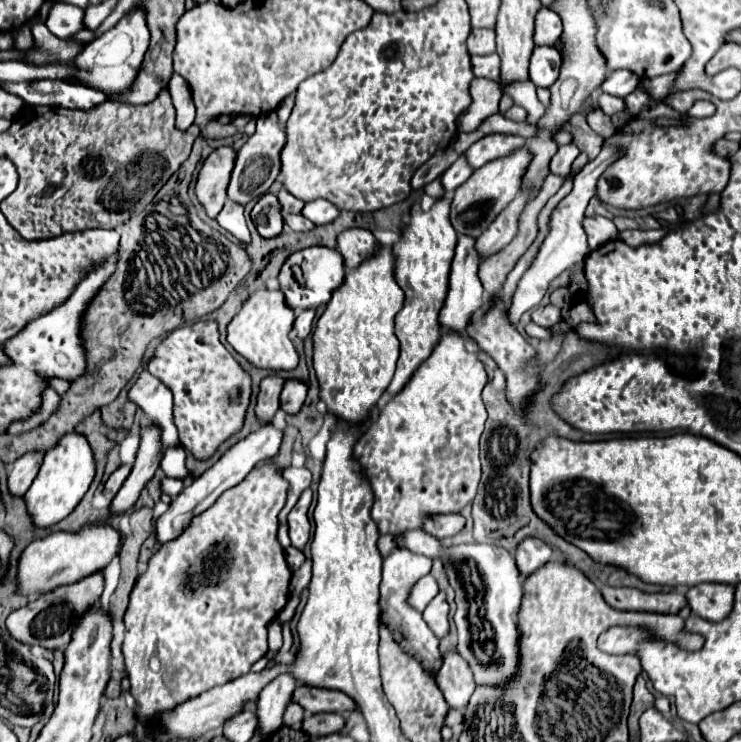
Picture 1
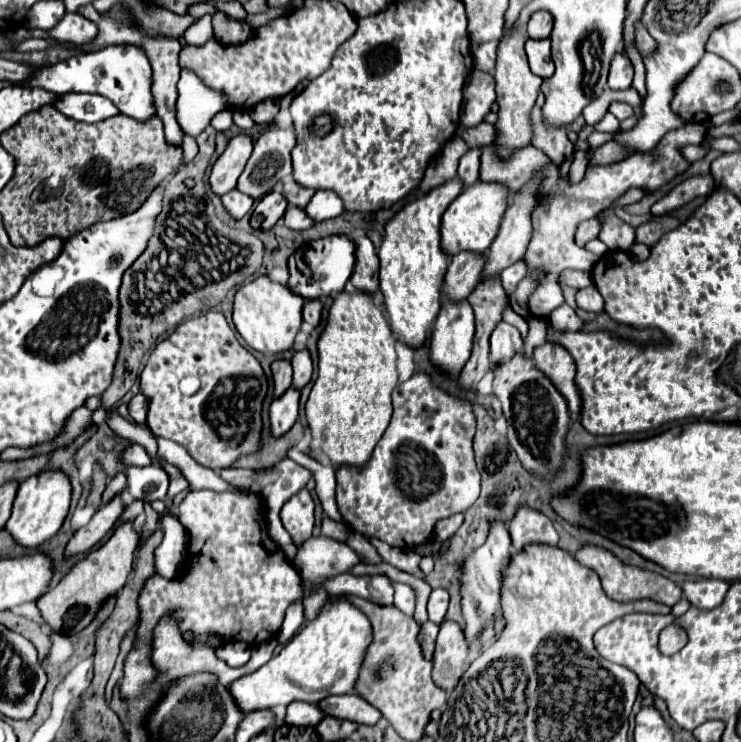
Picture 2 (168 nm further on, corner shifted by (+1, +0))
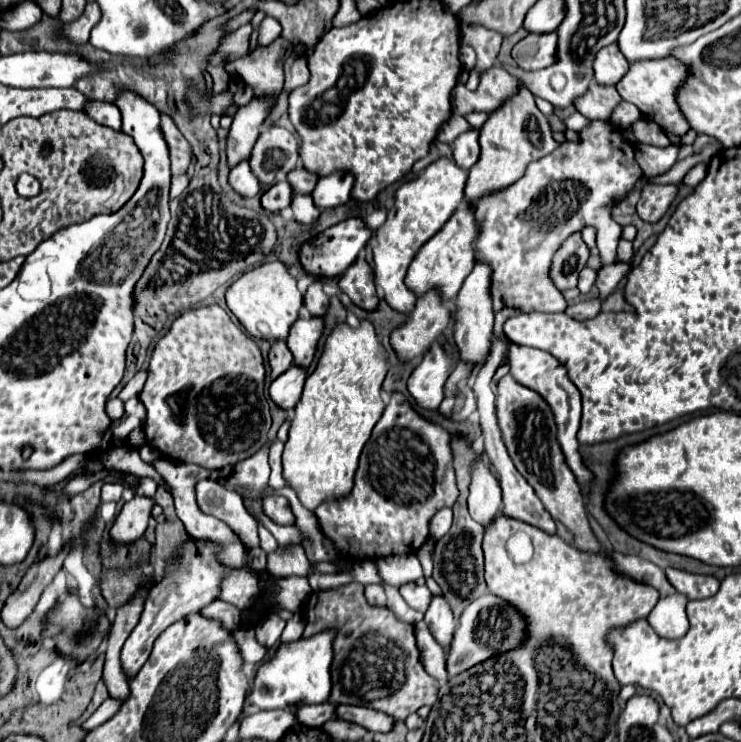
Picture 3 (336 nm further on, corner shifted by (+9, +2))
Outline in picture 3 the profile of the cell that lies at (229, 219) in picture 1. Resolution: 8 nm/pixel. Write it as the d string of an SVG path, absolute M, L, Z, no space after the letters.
M249 158L243 160L241 164L237 164L235 168L231 168L229 174L229 184L233 186L233 190L237 190L243 198L251 198L261 190L259 180L255 178L255 174L249 168Z

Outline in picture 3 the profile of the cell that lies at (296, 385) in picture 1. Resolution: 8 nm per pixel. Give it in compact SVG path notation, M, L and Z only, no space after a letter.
M305 316L305 318L299 318L291 326L291 332L287 336L287 346L295 356L295 364L309 366L313 362L317 342L323 334L323 328L325 328L323 316L319 316L319 318L317 316Z

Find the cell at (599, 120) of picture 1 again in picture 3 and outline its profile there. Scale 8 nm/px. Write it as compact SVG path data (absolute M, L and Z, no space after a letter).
M593 82L589 92L575 100L575 108L589 120L609 120L619 102L621 96L615 86L601 86Z

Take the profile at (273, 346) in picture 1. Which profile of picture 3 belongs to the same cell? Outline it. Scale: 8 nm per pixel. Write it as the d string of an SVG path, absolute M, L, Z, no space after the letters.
M275 260L265 262L253 268L251 272L245 272L239 280L235 280L227 290L227 306L241 320L241 324L251 336L279 340L287 338L291 324L299 318L303 294L297 288L297 280L289 274L289 268Z

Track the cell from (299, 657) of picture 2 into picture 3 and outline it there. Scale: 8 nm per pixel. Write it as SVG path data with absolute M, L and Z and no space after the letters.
M327 630L311 638L301 638L291 644L279 644L275 652L261 664L255 676L251 704L259 710L275 710L285 706L327 702L331 692L329 668L333 662L333 648L331 648L333 638L335 638L335 632Z

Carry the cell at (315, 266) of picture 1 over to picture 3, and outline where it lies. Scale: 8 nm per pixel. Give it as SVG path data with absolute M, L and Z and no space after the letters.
M347 218L327 228L325 232L321 232L303 248L303 266L309 274L315 274L315 276L337 276L349 264L355 262L357 254L363 250L363 246L369 242L371 236L373 232L367 228L367 224L361 218Z

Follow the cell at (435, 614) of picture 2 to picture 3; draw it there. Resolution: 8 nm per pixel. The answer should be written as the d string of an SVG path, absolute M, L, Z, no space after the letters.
M415 582L403 584L403 586L399 588L399 592L401 592L403 600L405 600L411 608L415 608L415 610L419 610L419 612L425 612L425 610L427 610L429 600L431 600L431 596L433 596L427 586L417 586Z

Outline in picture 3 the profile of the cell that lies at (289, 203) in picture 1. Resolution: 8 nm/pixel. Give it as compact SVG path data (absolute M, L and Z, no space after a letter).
M297 166L287 174L287 180L293 186L295 194L309 194L315 188L319 176L315 172L307 172L303 166Z

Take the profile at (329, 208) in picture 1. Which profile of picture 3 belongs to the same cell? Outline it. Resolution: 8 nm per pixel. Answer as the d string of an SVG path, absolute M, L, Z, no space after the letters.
M331 172L317 182L311 196L319 208L335 208L349 202L351 188L353 176L349 172Z

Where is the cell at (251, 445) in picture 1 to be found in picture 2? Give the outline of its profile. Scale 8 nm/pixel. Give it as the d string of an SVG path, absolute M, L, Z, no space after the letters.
M289 388L281 398L273 400L269 406L269 432L273 438L283 436L291 430L291 426L297 420L297 408L299 408L299 390Z

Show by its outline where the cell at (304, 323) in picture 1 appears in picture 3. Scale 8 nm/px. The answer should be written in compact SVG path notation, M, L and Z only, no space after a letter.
M317 280L305 292L305 308L311 316L323 316L329 306L329 296L323 292L323 284Z

